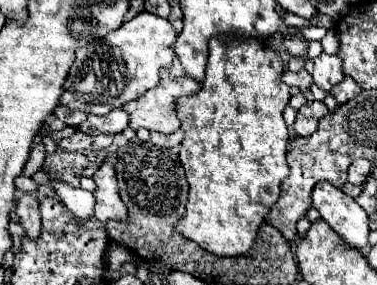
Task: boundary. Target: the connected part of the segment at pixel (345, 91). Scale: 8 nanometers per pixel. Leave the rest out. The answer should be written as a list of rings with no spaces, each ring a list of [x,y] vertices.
[[[343,79],[339,85],[335,85],[331,91],[329,91],[335,99],[337,99],[337,103],[339,105],[343,105],[343,103],[347,103],[349,99],[353,99],[355,95],[359,95],[361,93],[361,87],[353,81],[353,79]]]

